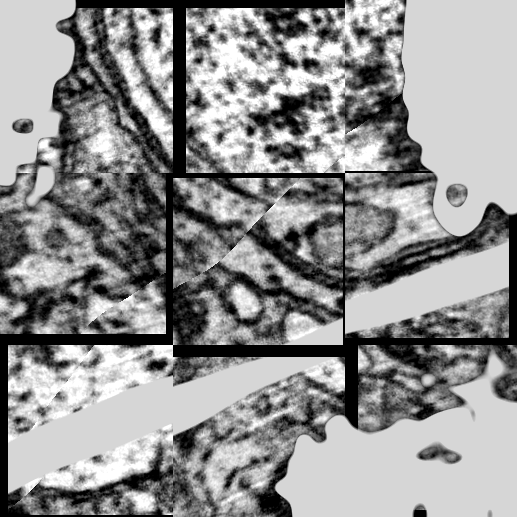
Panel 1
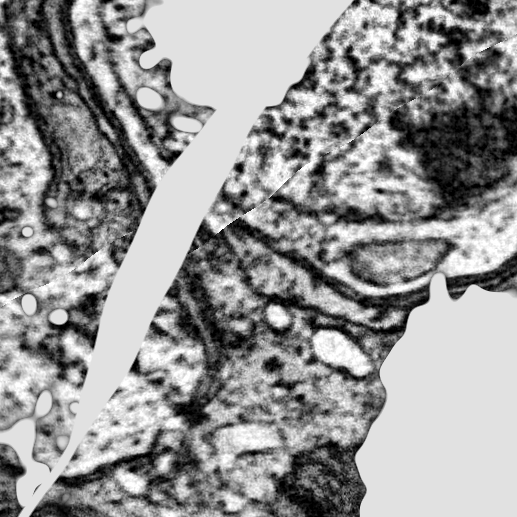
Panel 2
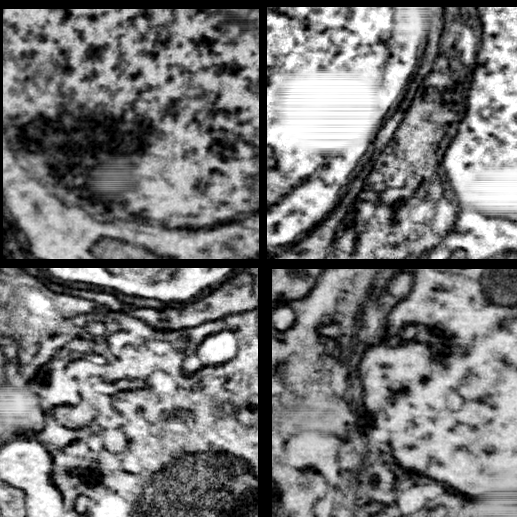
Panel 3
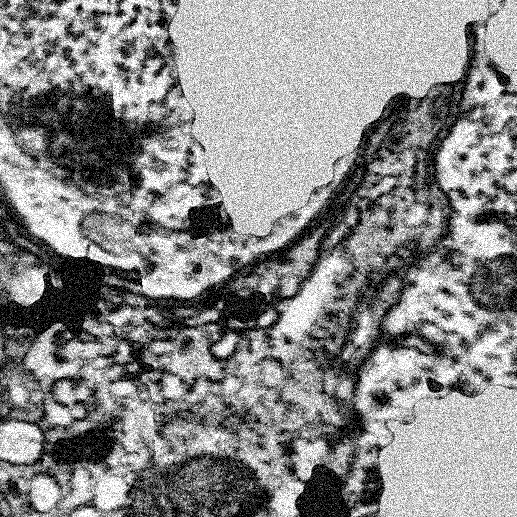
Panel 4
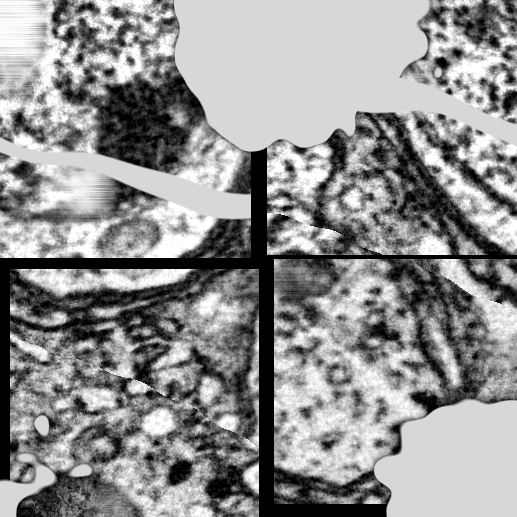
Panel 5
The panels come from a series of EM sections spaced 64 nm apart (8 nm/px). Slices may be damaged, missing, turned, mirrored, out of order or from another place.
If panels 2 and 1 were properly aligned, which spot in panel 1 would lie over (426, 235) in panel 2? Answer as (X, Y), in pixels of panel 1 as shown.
(386, 199)

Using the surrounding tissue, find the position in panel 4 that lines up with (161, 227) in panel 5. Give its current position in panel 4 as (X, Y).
(70, 212)

